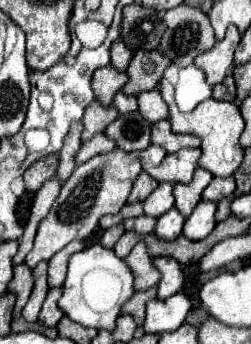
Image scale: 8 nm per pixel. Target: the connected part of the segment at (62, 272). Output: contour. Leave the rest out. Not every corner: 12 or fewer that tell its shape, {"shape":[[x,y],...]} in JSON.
{"shape":[[73,241],[51,257],[49,287],[65,283],[69,257],[85,249]]}

